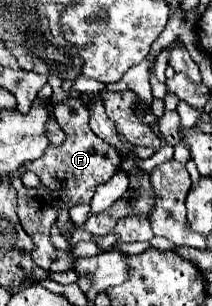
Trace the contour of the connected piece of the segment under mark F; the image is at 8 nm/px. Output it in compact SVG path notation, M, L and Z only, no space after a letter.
M71 97L71 99L65 99L57 105L53 105L53 115L65 135L65 141L61 145L51 145L49 149L45 149L43 157L25 165L25 169L33 171L39 177L41 187L47 191L47 195L39 193L43 189L23 187L17 197L17 201L19 201L17 215L19 215L23 229L31 235L31 239L35 243L33 261L47 271L69 271L69 269L73 269L75 259L73 259L71 251L61 251L51 245L51 227L57 221L59 211L71 209L81 203L89 203L95 193L95 187L101 183L107 183L119 171L121 157L115 149L111 149L111 145L103 143L89 129L89 123L87 123L89 113L87 113L87 107L81 101L81 97Z

